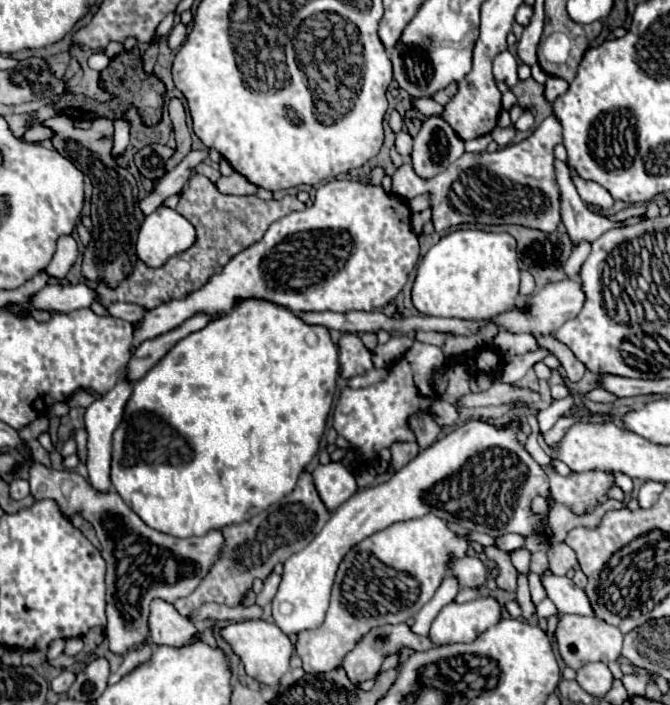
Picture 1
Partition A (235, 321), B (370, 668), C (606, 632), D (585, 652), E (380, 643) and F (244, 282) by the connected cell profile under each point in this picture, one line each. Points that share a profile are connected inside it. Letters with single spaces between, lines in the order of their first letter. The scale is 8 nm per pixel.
A
B E
C D
F

